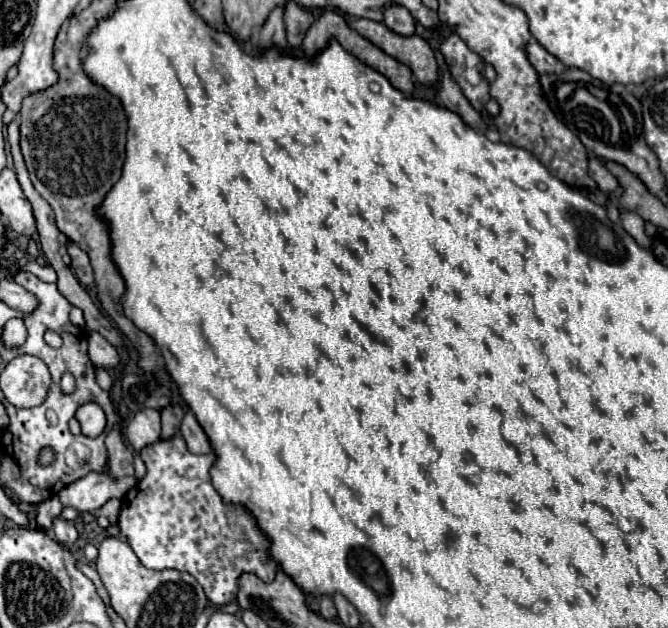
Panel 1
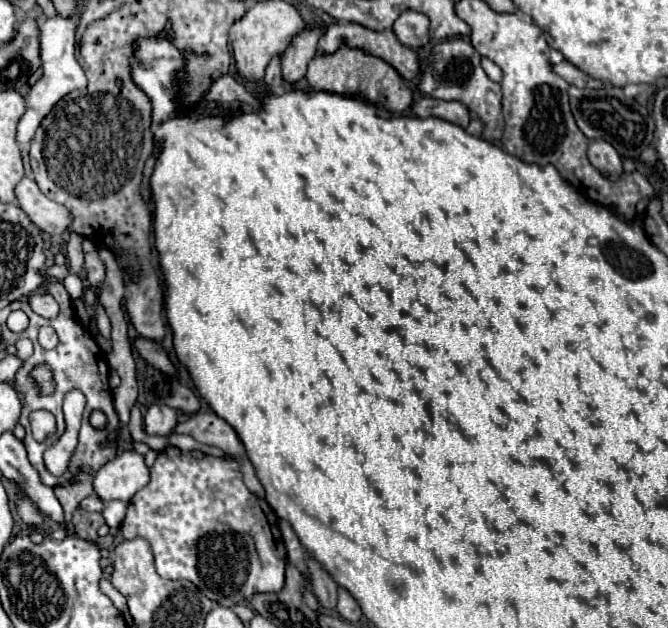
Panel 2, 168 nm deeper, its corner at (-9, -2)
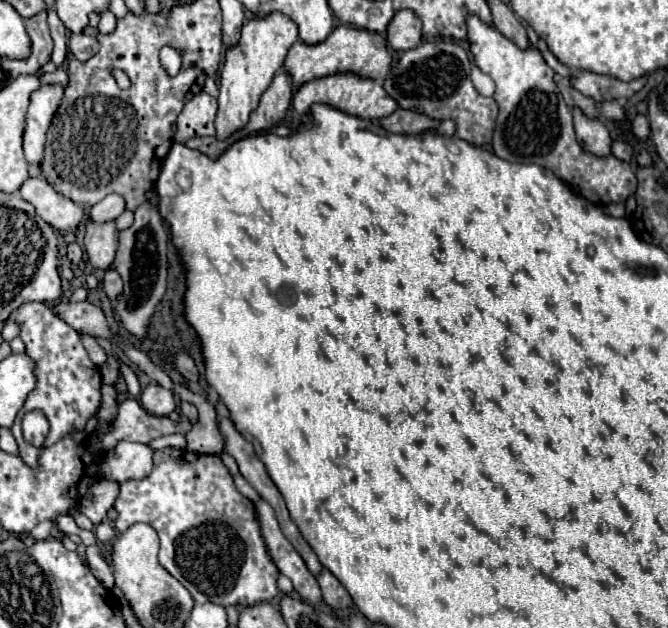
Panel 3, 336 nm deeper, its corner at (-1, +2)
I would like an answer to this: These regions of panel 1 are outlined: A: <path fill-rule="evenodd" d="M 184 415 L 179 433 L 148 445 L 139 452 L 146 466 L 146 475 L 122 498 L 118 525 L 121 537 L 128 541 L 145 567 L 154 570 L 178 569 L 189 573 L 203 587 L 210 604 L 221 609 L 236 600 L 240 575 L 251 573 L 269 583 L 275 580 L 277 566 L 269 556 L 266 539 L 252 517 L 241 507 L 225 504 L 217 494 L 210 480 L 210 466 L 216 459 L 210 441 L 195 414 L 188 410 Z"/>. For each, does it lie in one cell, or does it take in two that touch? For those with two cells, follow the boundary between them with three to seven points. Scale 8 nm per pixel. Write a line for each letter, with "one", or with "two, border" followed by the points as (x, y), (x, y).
A: two, border (180, 433), (186, 447), (191, 452), (212, 452)

